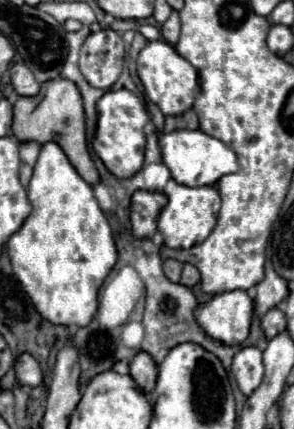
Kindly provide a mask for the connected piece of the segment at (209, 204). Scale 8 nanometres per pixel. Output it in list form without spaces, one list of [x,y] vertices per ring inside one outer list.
[[[173,179],[165,185],[165,195],[169,197],[169,203],[159,215],[159,231],[165,239],[165,247],[169,249],[189,249],[195,243],[201,243],[209,237],[209,233],[215,229],[217,215],[221,209],[219,191],[213,185],[205,187],[187,187]]]

